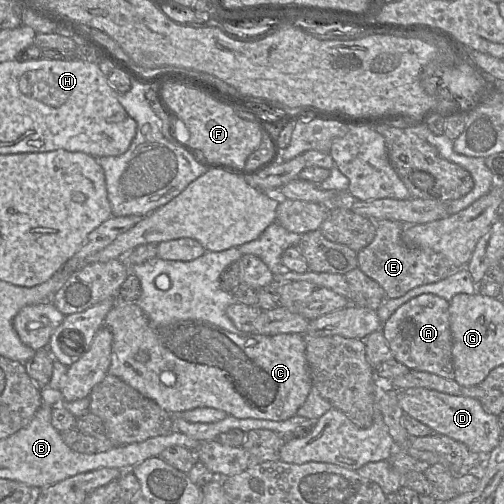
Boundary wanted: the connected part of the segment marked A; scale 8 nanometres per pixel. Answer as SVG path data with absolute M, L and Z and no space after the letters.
M422 294L399 307L382 325L393 358L410 370L429 372L454 380L449 302L434 294Z

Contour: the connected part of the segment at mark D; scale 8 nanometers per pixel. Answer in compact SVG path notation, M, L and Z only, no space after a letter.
M425 388L398 390L398 403L403 412L430 427L434 433L448 436L467 446L472 452L487 456L502 437L498 416L486 412L479 400L465 396L455 396Z

